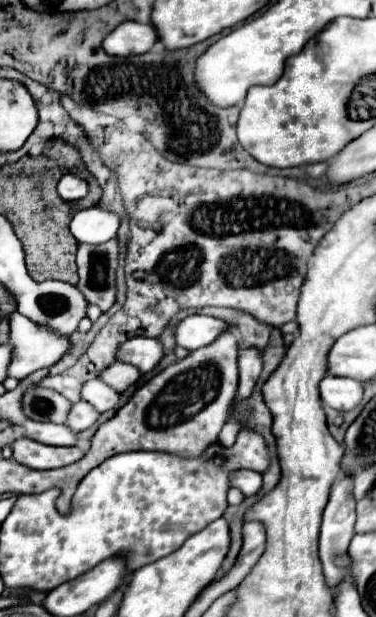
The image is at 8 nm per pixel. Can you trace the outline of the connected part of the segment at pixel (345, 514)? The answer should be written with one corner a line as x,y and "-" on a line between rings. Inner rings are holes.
341,475
329,493
329,503
323,511
323,525
319,537
319,557
329,587
335,587
343,575
333,565
333,557
349,549
355,523
355,497
353,497
353,475

